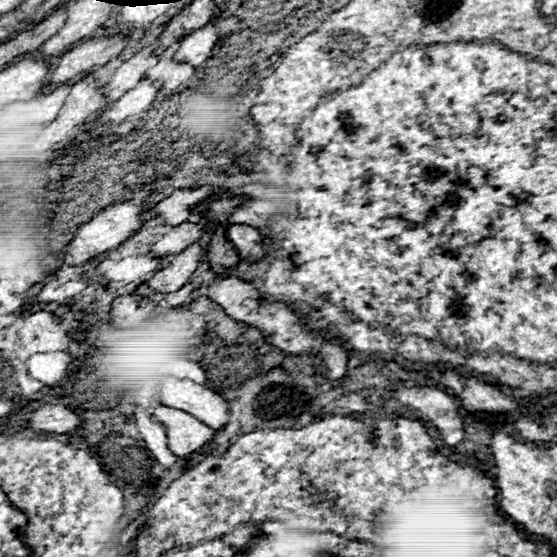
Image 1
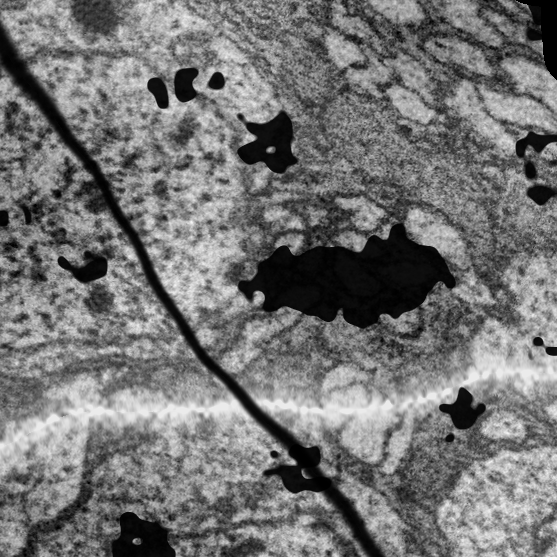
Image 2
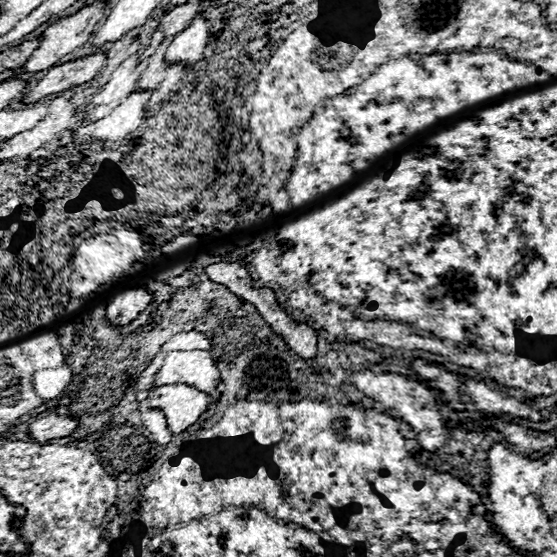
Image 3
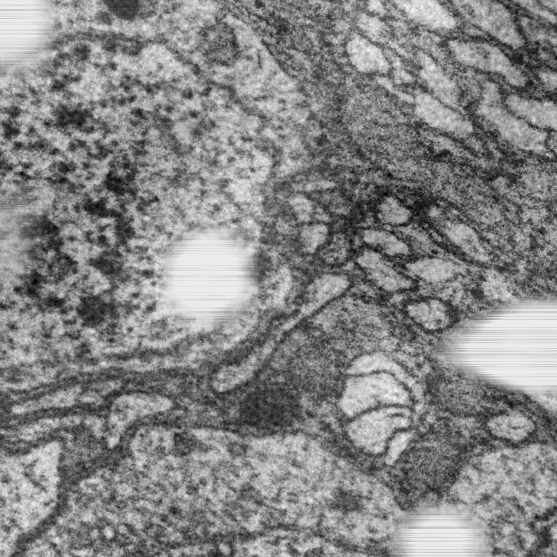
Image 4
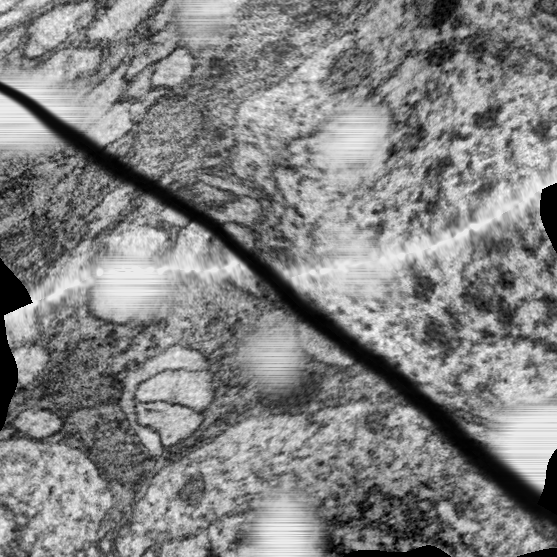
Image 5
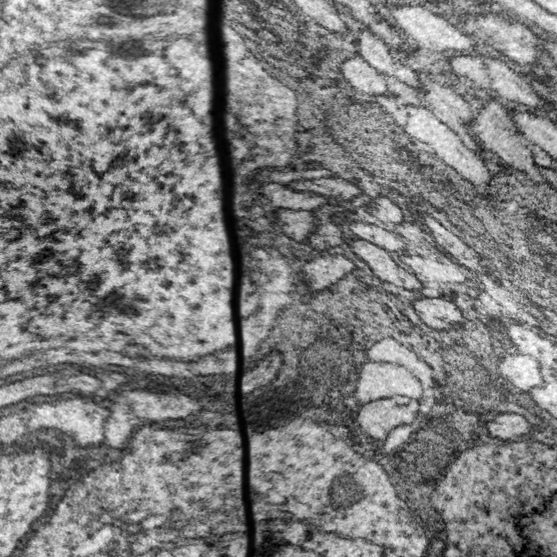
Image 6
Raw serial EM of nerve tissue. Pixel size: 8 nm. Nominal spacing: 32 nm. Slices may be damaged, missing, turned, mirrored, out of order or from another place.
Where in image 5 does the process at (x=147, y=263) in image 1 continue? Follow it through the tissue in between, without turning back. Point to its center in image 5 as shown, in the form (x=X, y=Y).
(x=136, y=242)

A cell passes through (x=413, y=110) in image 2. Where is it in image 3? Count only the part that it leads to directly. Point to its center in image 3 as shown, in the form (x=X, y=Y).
(x=125, y=117)

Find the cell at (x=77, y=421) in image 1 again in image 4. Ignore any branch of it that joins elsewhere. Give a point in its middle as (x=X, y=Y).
(x=513, y=425)

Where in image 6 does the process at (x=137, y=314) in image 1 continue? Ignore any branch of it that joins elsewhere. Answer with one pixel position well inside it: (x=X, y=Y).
(x=441, y=314)

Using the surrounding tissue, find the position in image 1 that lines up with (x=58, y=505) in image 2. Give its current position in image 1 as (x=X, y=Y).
(x=526, y=519)

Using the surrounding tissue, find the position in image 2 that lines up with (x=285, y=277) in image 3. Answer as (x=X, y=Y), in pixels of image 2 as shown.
(x=234, y=311)

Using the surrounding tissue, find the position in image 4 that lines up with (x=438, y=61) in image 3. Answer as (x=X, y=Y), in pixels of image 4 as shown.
(x=122, y=46)

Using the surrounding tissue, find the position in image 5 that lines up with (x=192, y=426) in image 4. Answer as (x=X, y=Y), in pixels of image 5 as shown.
(x=369, y=400)

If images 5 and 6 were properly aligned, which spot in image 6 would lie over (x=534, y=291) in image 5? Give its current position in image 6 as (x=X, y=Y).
(x=10, y=265)

